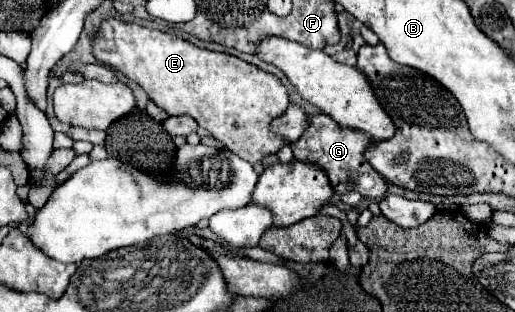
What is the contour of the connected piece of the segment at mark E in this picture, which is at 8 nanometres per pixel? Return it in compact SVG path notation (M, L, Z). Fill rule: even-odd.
M107 17L101 21L99 31L93 35L91 53L93 53L93 57L97 57L97 61L101 61L109 67L115 67L125 77L137 81L159 109L167 111L169 115L193 117L199 123L199 127L207 129L215 139L225 143L225 147L229 151L233 151L235 155L239 155L241 159L245 159L249 163L257 163L265 155L277 153L287 143L281 137L273 135L273 131L271 131L271 121L275 117L283 115L289 105L287 89L275 75L265 73L265 71L241 61L239 57L233 57L229 53L201 49L173 33L163 33L157 29L141 27L137 23L125 23L115 17Z

